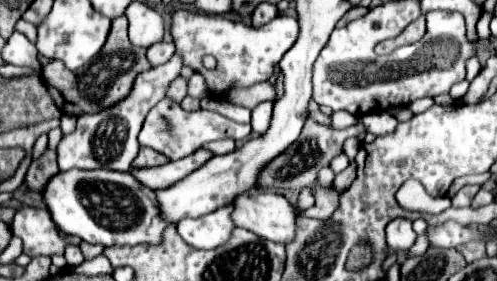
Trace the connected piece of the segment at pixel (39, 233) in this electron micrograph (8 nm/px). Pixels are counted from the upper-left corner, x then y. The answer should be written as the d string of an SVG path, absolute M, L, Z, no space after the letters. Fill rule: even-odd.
M26 207L28 213L28 227L26 227L26 237L24 237L24 253L28 255L54 255L62 253L68 243L78 245L78 237L68 237L62 239L58 235L58 229L46 209L34 209Z

